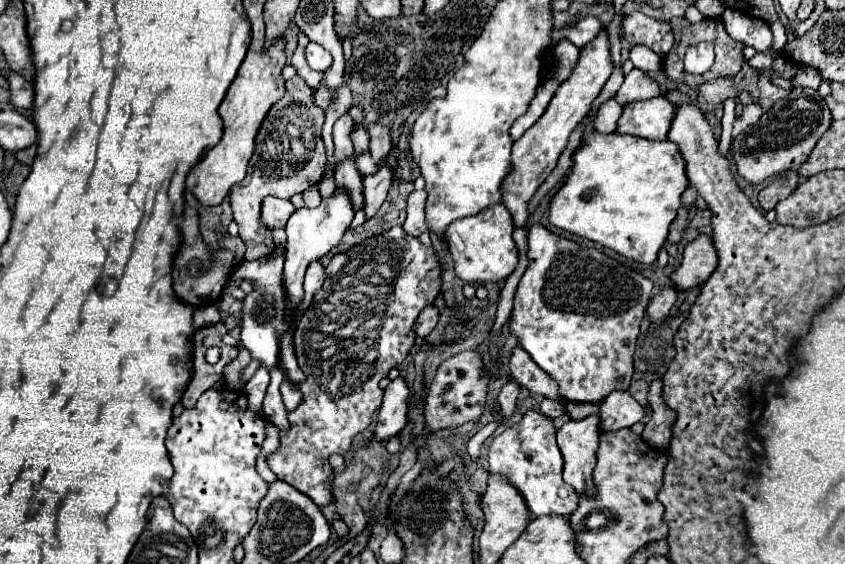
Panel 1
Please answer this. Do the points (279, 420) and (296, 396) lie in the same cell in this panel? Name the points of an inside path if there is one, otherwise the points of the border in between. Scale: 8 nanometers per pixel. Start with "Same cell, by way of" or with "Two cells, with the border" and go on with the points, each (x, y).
Two cells, with the border (286, 379), (283, 381), (280, 387), (280, 392), (282, 394), (284, 406), (288, 413)

